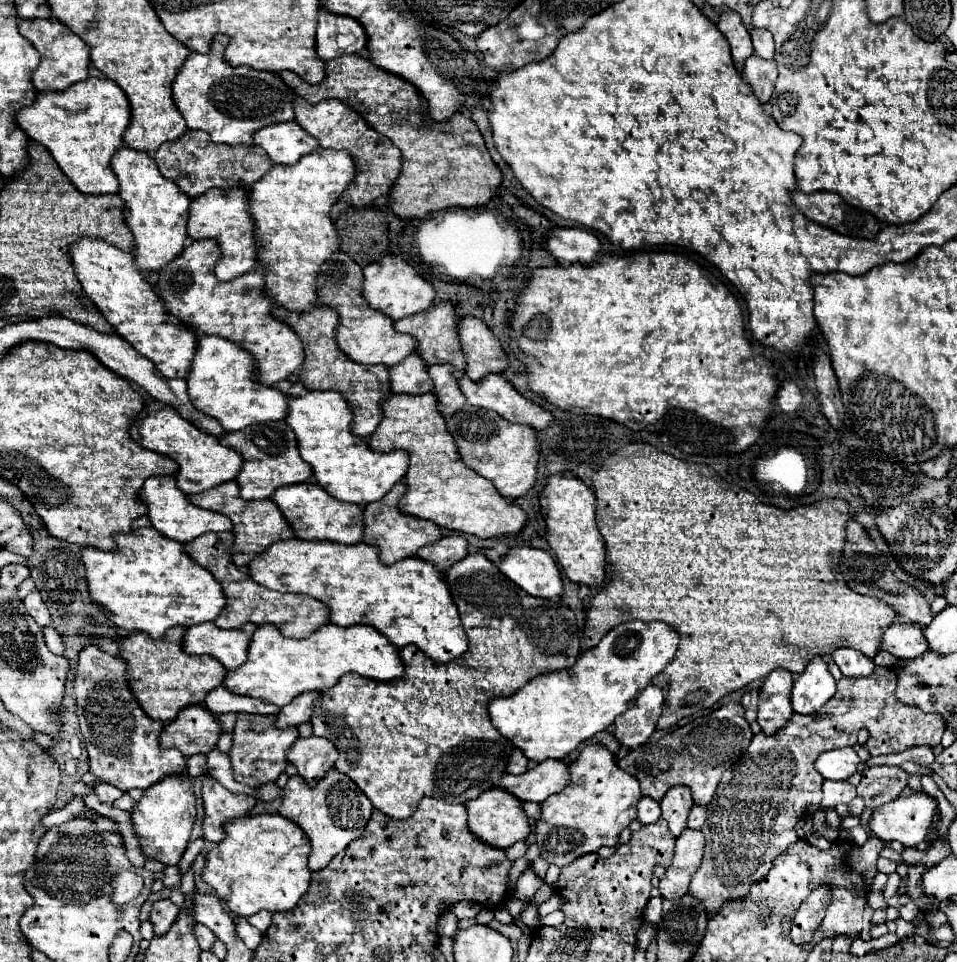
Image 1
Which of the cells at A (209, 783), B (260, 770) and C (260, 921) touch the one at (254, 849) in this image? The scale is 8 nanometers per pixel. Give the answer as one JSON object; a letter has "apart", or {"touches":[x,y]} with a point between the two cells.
{"A":{"touches":[224,828]},"B":"apart","C":{"touches":[259,911]}}

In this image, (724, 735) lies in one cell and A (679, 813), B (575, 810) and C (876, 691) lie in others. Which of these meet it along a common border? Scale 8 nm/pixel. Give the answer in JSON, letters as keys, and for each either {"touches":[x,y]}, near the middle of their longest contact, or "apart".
{"A":{"touches":[679,785]},"B":{"touches":[630,775]},"C":{"touches":[727,769]}}

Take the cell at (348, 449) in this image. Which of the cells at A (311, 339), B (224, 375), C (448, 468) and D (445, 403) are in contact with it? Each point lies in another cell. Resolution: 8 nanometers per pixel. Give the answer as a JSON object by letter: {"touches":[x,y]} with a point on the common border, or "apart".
{"A":{"touches":[348,407]},"B":{"touches":[286,408]},"C":{"touches":[391,451]},"D":"apart"}

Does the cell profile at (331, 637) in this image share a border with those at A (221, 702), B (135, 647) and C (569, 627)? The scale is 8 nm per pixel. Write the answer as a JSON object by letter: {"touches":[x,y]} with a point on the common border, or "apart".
{"A":{"touches":[249,696]},"B":{"touches":[224,676]},"C":{"touches":[369,677]}}

